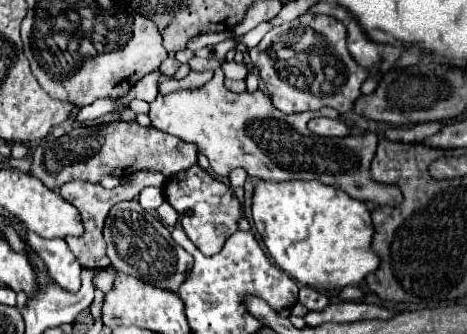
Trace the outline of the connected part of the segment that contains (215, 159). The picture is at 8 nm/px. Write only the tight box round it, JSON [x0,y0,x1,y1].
[150,71,398,205]

